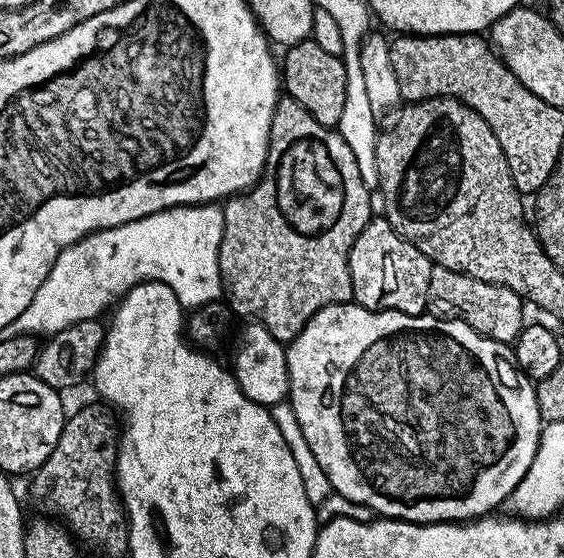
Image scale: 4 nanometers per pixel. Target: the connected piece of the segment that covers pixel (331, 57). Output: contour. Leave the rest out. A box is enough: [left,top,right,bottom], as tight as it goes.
[281,40,347,127]

